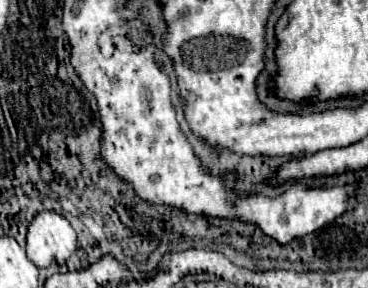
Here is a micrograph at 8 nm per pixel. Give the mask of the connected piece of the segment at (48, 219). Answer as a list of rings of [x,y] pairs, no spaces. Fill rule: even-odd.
[[[53,211],[39,213],[27,233],[27,257],[39,267],[63,265],[77,249],[77,235],[69,221]]]

